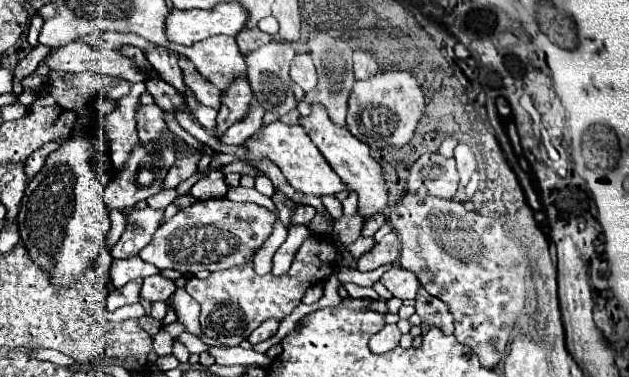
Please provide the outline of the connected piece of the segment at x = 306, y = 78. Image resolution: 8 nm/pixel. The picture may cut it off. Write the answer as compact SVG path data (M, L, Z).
M298 54L294 60L292 60L292 66L290 66L290 76L292 80L304 90L312 90L316 86L316 68L312 64L312 58L308 54Z

